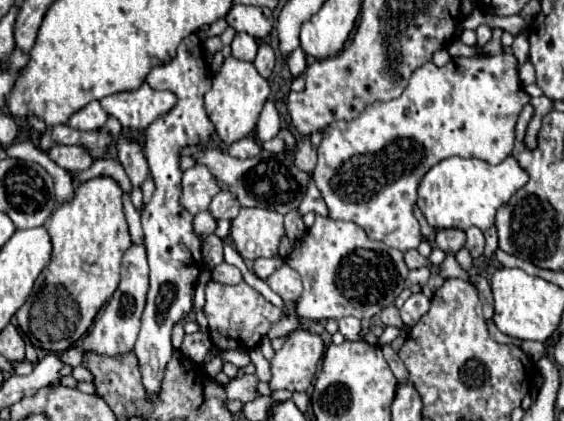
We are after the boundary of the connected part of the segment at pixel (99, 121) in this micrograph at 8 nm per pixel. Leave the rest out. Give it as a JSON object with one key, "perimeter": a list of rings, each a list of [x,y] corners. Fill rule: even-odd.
{"perimeter":[[[91,101],[87,103],[85,107],[81,107],[79,111],[75,111],[67,125],[73,127],[73,129],[79,129],[79,131],[95,131],[95,129],[101,129],[107,121],[107,113],[101,109],[99,101]]]}

